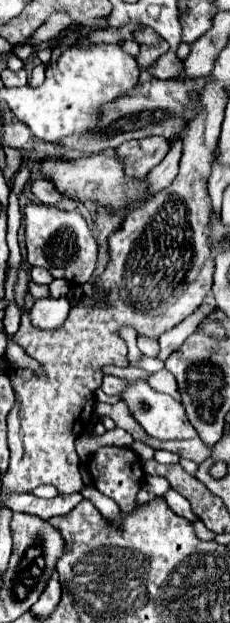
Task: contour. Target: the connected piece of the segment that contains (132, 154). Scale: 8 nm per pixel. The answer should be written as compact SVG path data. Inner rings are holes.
M137 139L127 141L115 149L115 157L125 163L125 177L131 179L143 179L147 171L151 171L155 165L163 161L167 155L167 139Z

